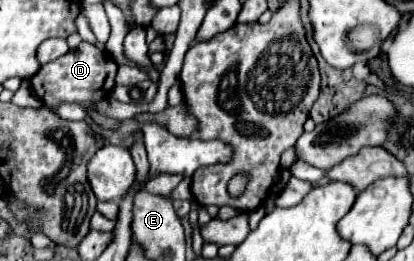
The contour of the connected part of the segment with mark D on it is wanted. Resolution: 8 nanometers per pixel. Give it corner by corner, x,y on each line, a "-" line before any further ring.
81,42
75,50
69,50
61,58
45,64
33,78
31,86
35,94
45,102
45,106
57,106
61,102
81,102
87,104
89,100
107,98
111,88
115,86
115,74
117,74
117,62
103,54
95,44

